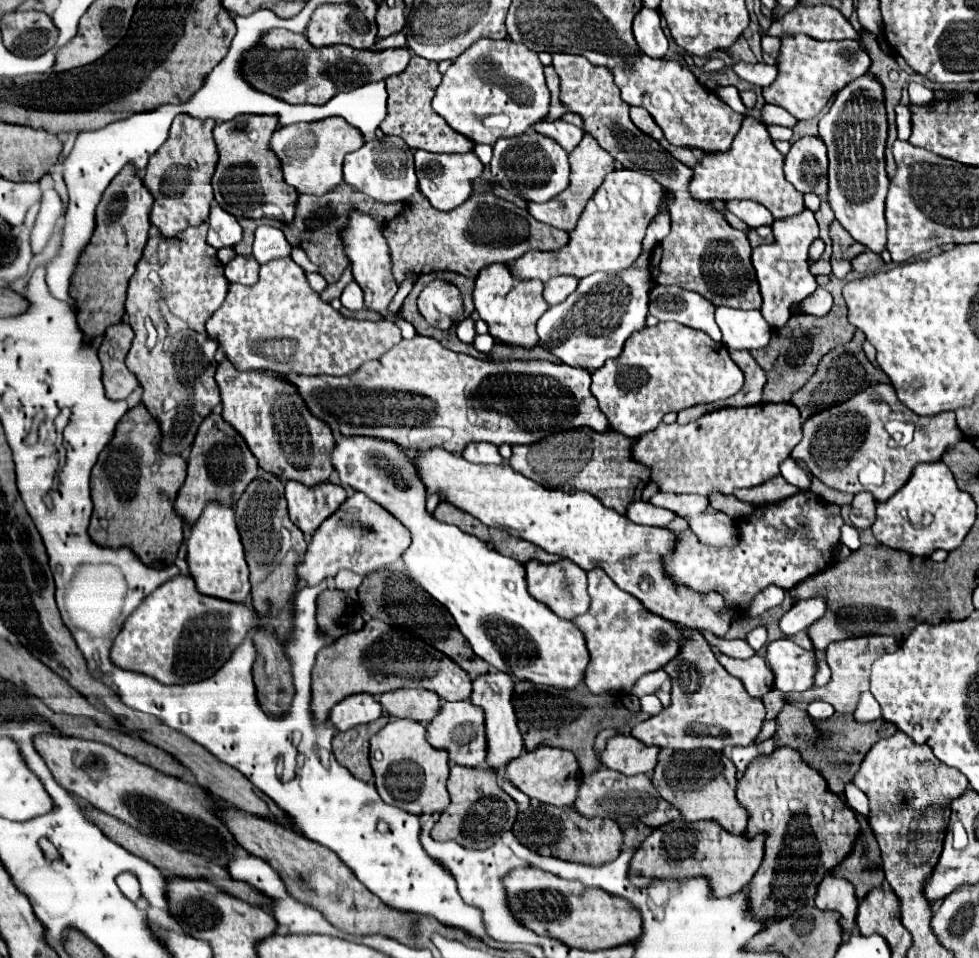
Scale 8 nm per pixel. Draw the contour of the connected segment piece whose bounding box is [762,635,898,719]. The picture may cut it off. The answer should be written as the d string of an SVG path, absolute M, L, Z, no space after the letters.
M870 635L870 637L858 637L858 639L846 639L846 641L836 641L826 649L826 663L832 669L832 679L826 687L814 687L804 693L782 693L778 689L768 691L762 697L762 703L766 707L766 719L776 719L780 709L790 703L790 701L826 701L830 703L838 713L854 713L856 705L860 701L860 695L870 689L870 667L872 663L888 651L896 651L898 641L894 637L886 635Z

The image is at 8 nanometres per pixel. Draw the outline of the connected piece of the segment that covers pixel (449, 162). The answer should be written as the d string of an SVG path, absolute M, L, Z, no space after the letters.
M420 149L414 153L414 165L416 165L420 193L438 211L452 211L454 207L464 203L472 195L472 179L480 177L484 169L480 159L472 151L464 155L444 155L444 153L428 153Z

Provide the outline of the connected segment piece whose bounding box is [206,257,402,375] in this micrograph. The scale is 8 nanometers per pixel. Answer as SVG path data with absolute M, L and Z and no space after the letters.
M290 257L272 259L260 265L260 279L256 285L230 285L224 305L206 323L206 333L216 339L218 347L224 351L228 361L238 371L272 371L278 375L302 373L302 375L350 375L364 361L378 359L382 353L392 349L402 341L400 329L394 321L358 321L342 317L330 303L322 301L316 291L310 289L302 267L298 267Z

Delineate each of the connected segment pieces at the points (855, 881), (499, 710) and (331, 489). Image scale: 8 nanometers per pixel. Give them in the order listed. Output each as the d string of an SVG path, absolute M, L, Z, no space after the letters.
M858 817L858 821L862 825L862 833L856 841L856 847L836 869L832 869L832 875L848 879L856 887L856 897L864 899L872 889L884 883L884 871L878 843L866 819Z
M500 671L496 673L486 673L480 675L474 683L472 683L472 695L470 695L470 703L474 703L476 707L480 707L484 711L484 727L488 733L488 759L486 765L492 771L500 771L504 769L512 759L516 759L524 745L522 745L522 733L516 725L516 715L514 715L514 707L510 703L512 699L512 677L504 675Z
M286 481L286 501L292 523L310 539L328 515L332 515L348 497L348 493L334 483L306 487L298 481Z

